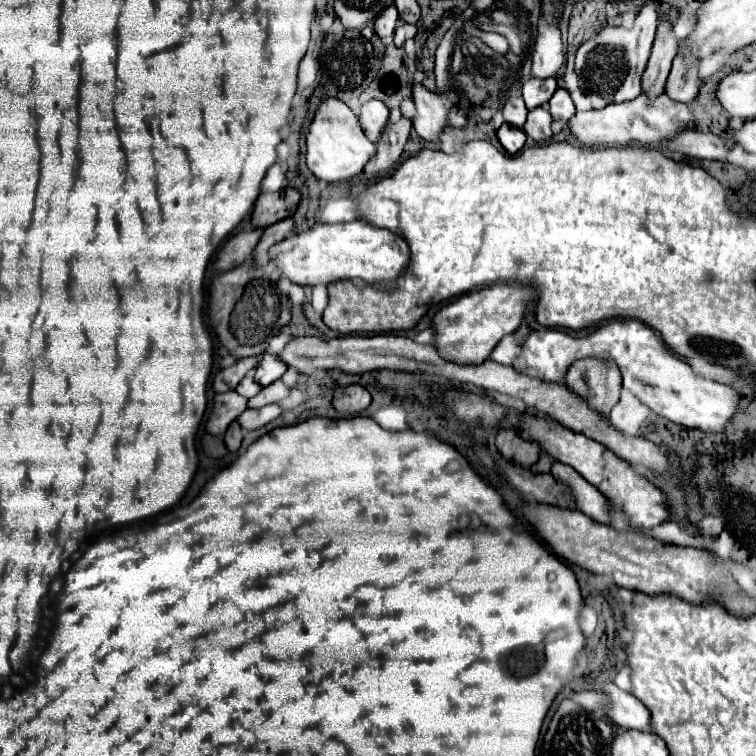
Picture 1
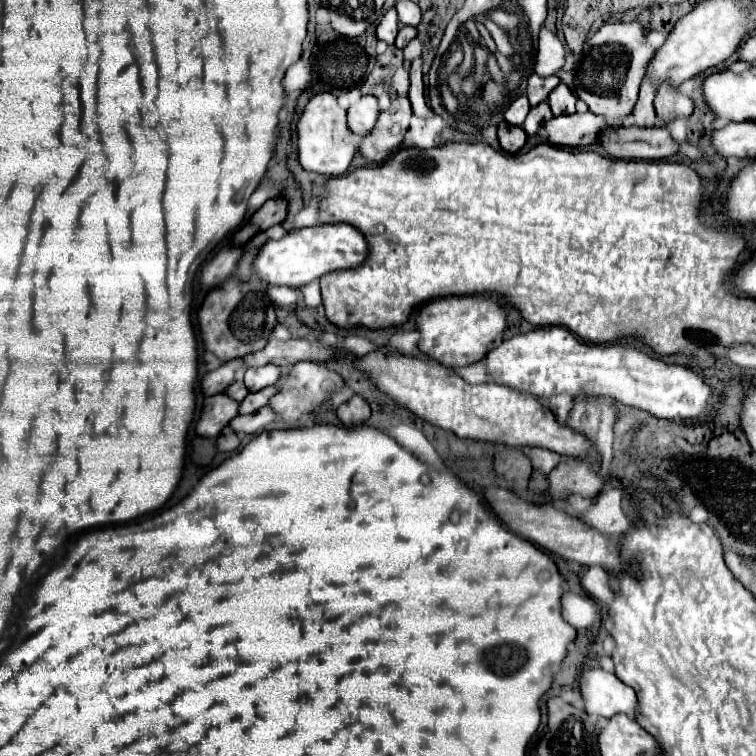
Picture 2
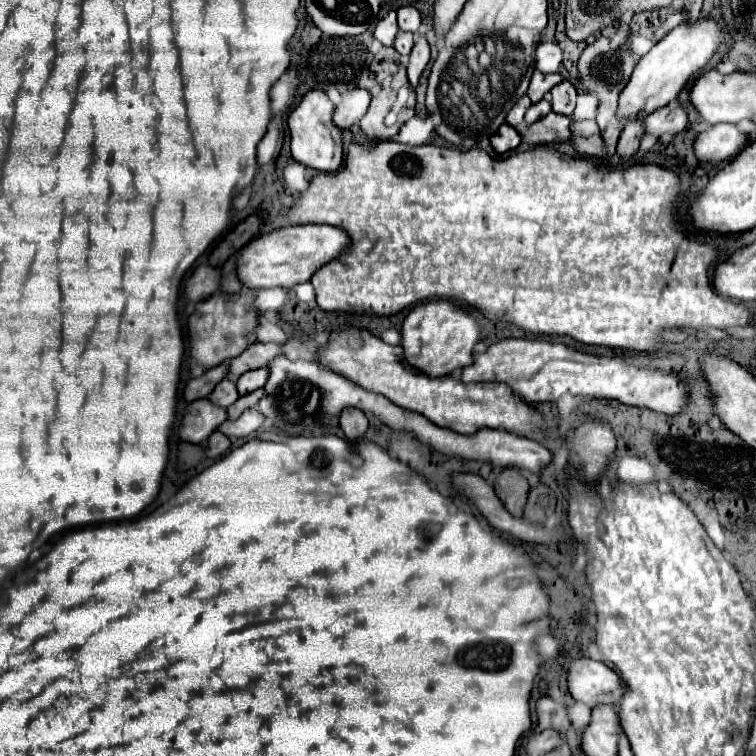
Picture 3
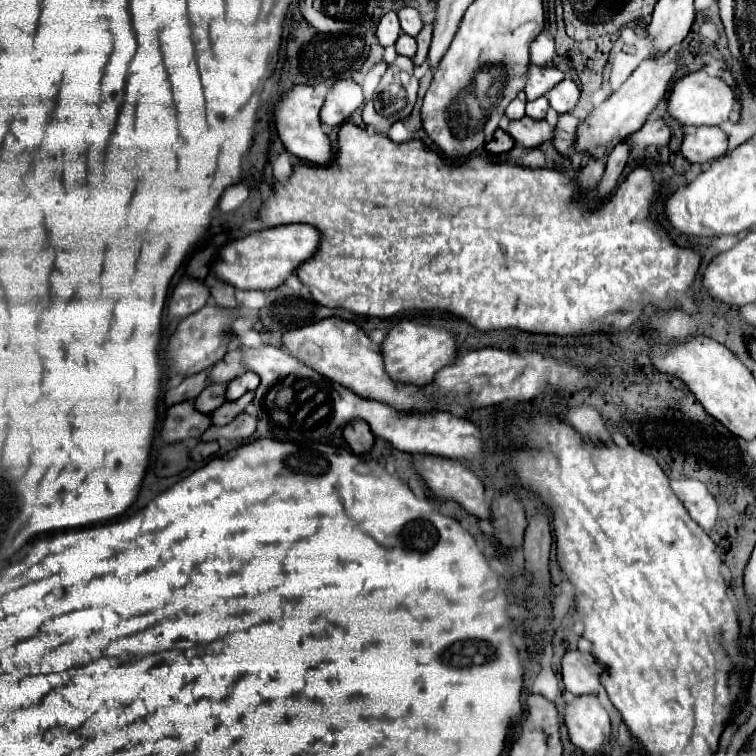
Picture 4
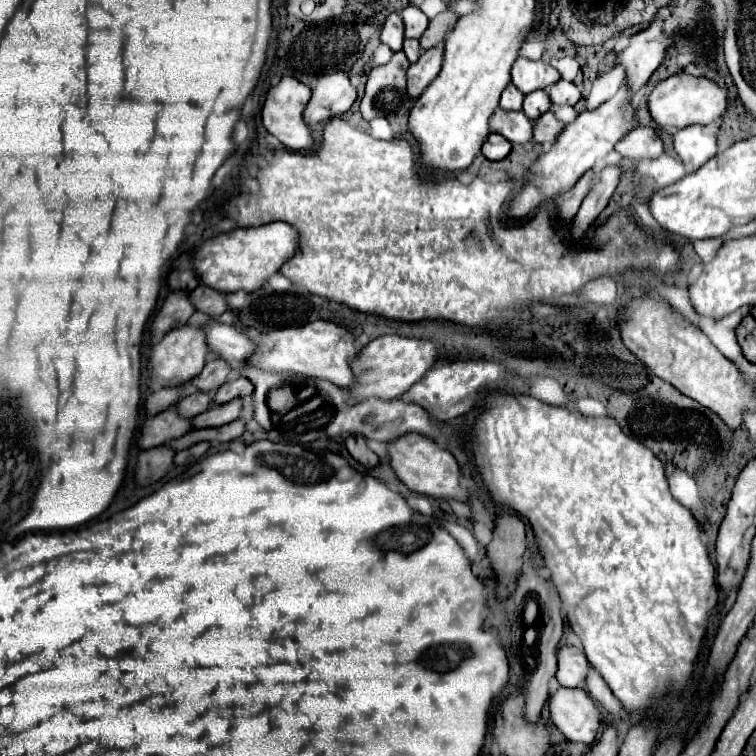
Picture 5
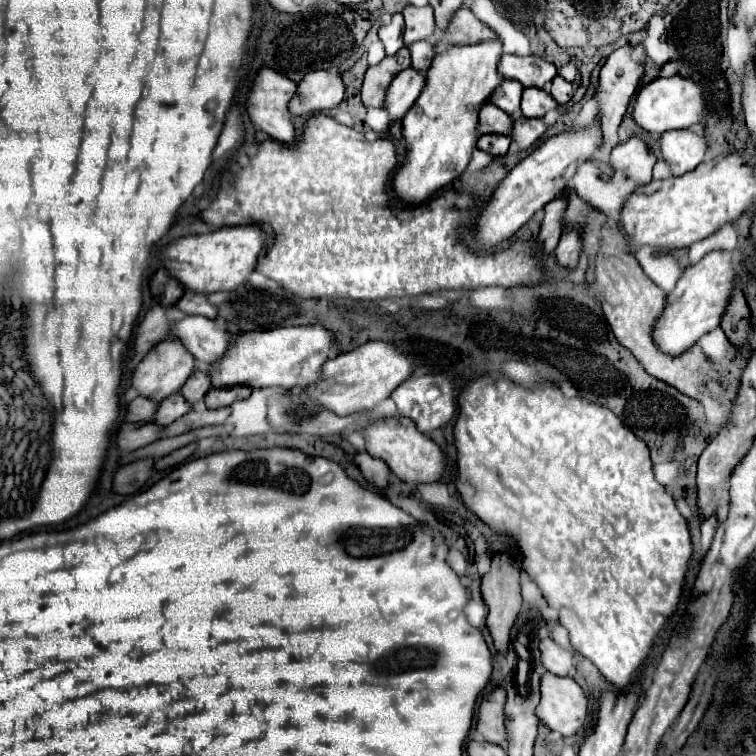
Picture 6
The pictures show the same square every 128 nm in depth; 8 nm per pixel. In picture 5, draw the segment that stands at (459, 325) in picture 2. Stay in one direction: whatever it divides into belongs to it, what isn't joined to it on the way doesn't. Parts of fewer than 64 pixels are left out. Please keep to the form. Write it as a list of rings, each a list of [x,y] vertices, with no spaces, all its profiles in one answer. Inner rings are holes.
[[[398,334],[380,336],[380,338],[372,340],[360,352],[360,356],[354,360],[352,370],[356,374],[356,384],[352,384],[346,390],[352,392],[358,402],[368,396],[378,396],[384,400],[400,398],[404,392],[408,392],[412,388],[412,384],[420,382],[426,376],[426,372],[434,366],[436,360],[438,360],[438,348],[430,340],[406,338],[406,336],[398,336]]]

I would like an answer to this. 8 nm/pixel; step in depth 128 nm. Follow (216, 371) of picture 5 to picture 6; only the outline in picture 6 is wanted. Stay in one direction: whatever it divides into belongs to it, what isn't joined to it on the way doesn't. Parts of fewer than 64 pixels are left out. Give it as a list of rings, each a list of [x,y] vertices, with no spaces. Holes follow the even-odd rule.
[[[196,370],[196,372],[188,378],[188,382],[184,384],[182,394],[184,394],[184,398],[186,398],[188,402],[196,404],[198,400],[202,400],[202,398],[206,396],[206,392],[208,392],[210,388],[212,388],[212,376],[210,376],[210,372],[208,372],[208,370]]]

